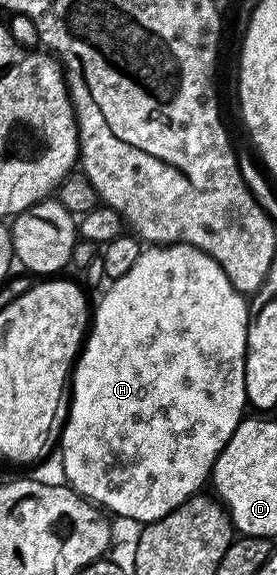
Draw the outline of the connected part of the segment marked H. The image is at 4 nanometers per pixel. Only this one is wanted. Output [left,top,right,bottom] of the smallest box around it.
[61,243,251,525]

